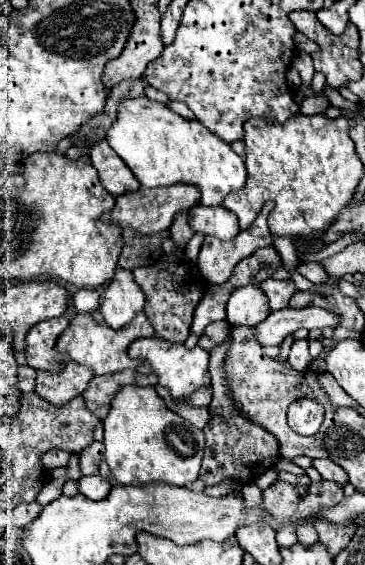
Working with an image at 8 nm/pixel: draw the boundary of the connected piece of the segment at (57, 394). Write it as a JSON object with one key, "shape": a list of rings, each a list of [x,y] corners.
{"shape":[[[71,361],[61,373],[55,373],[55,375],[37,371],[35,393],[39,397],[47,399],[47,403],[51,403],[55,407],[63,407],[73,397],[81,395],[93,377],[95,375],[89,373],[89,367]]]}

